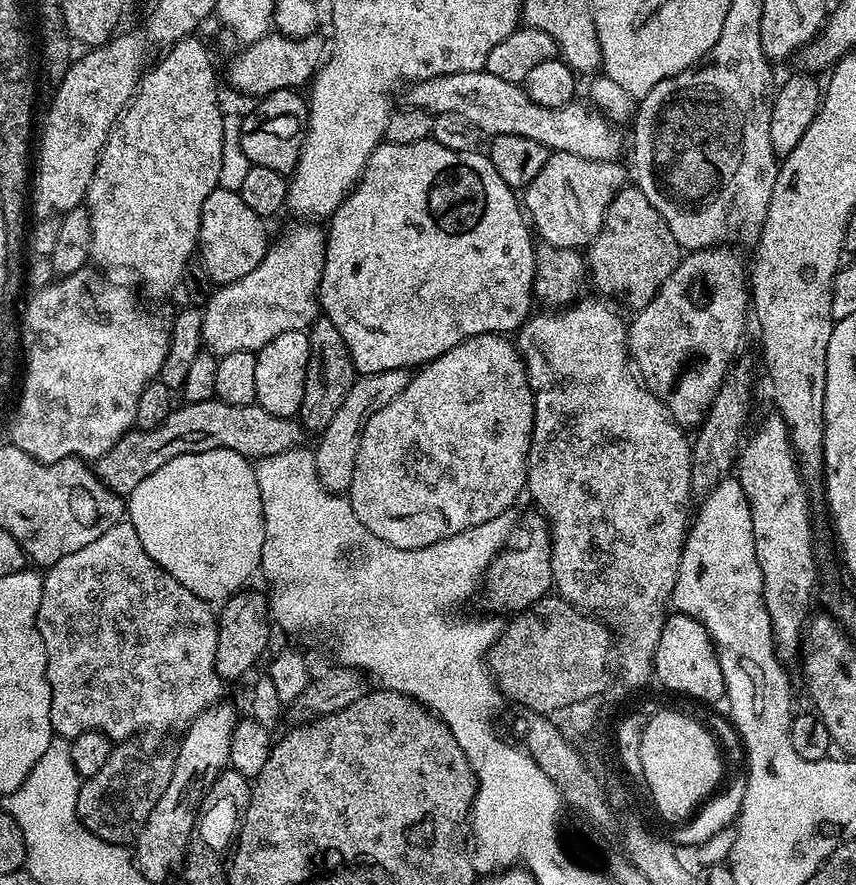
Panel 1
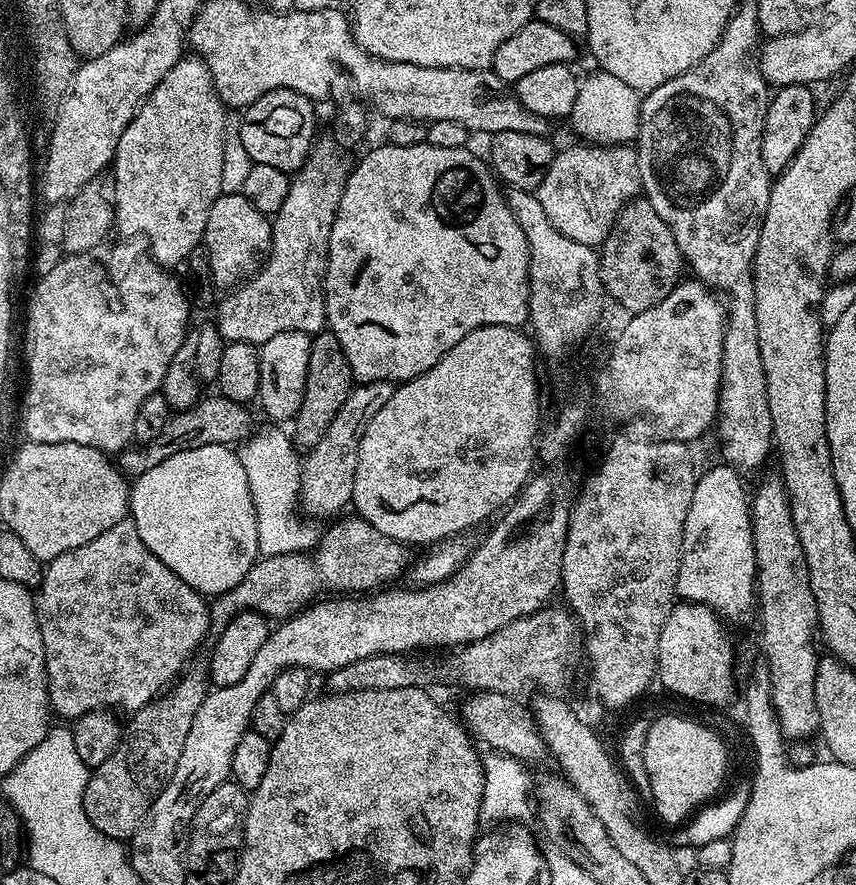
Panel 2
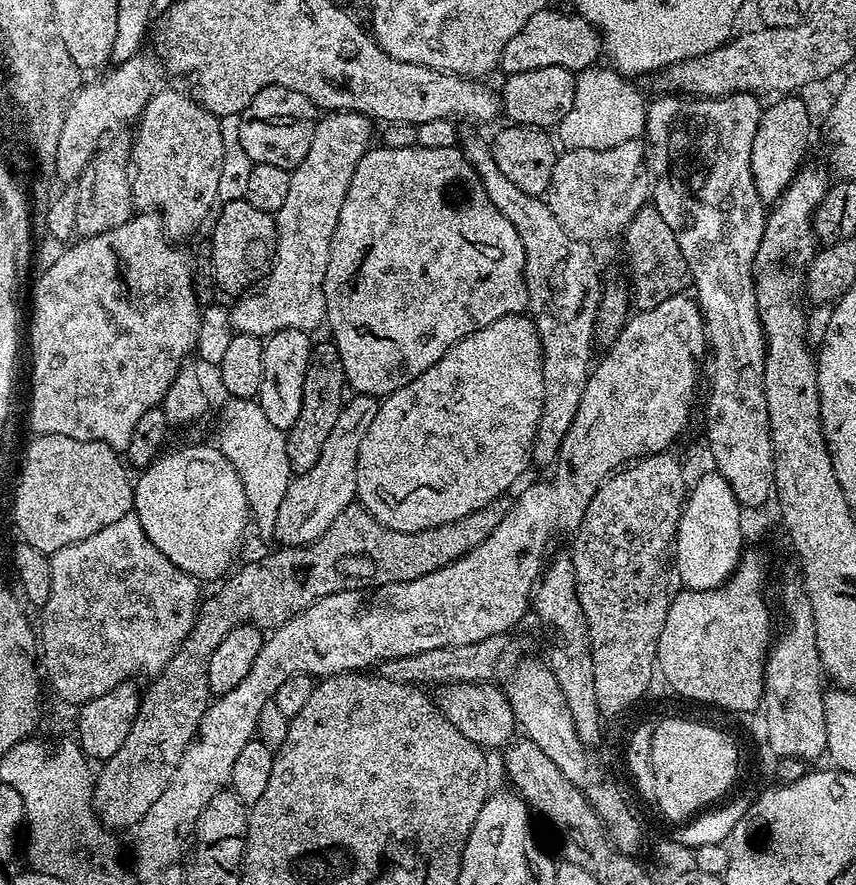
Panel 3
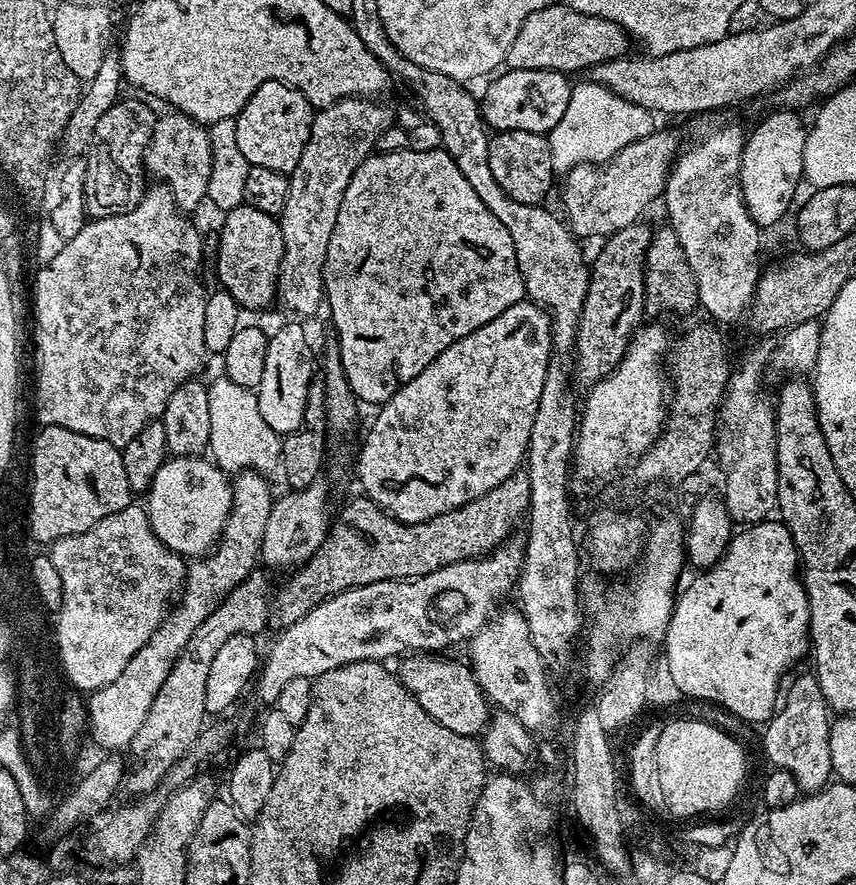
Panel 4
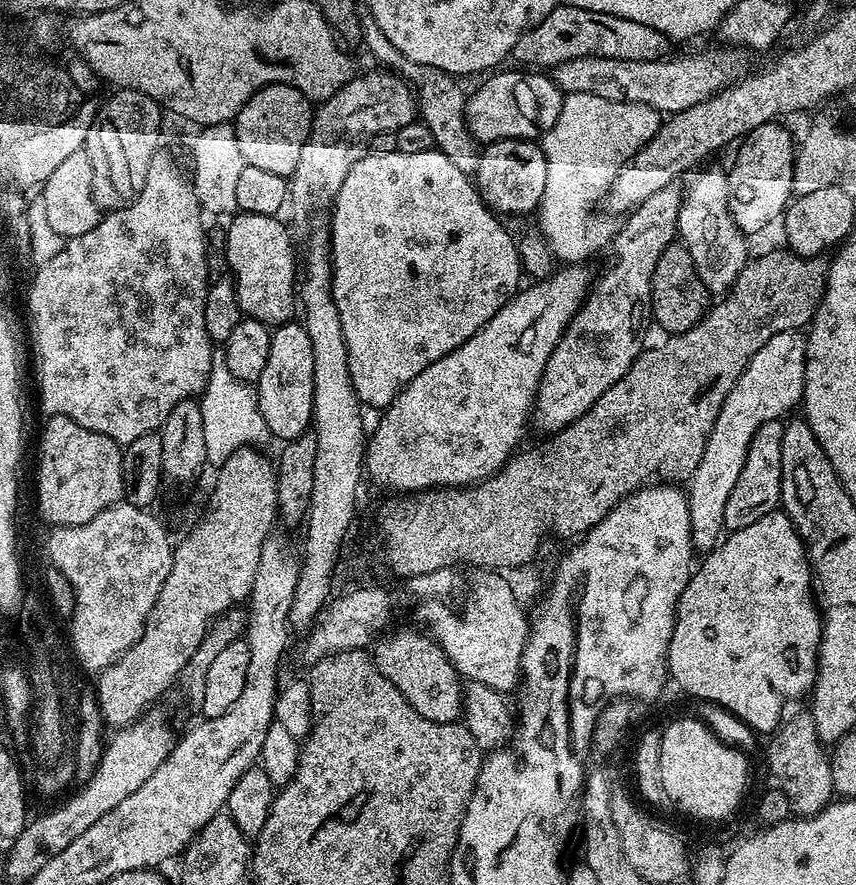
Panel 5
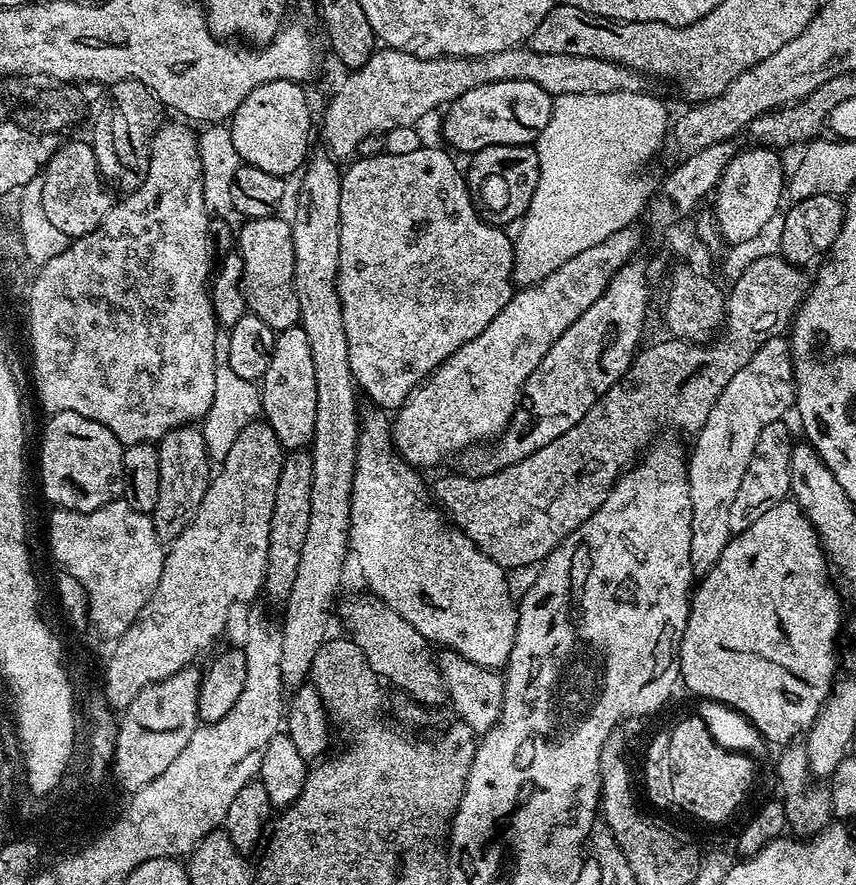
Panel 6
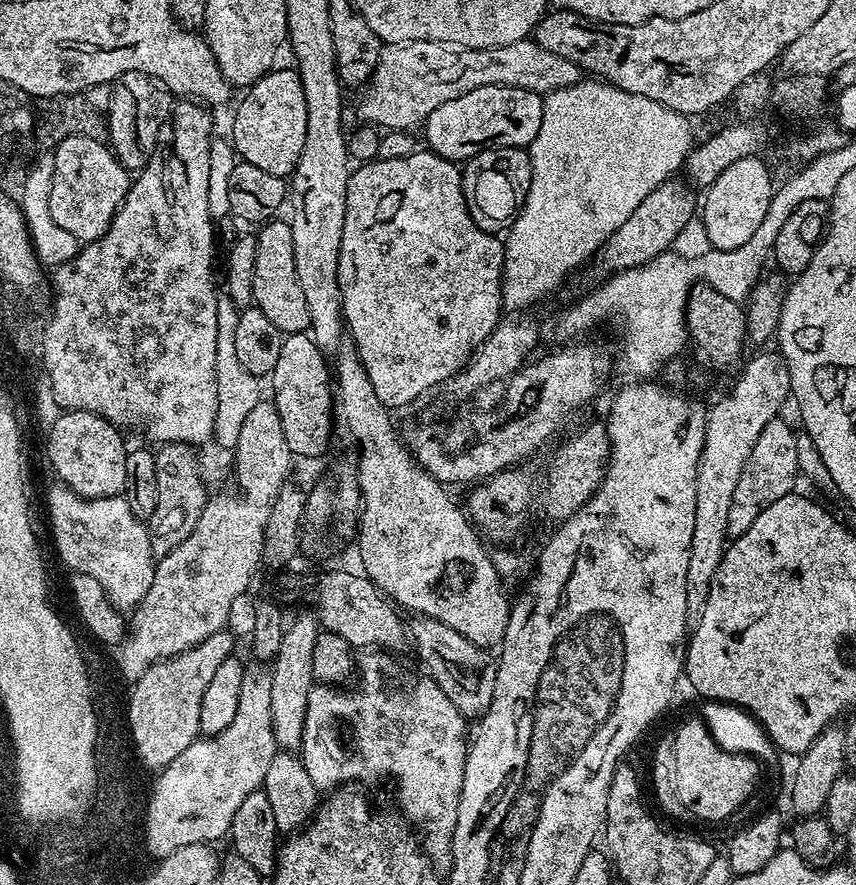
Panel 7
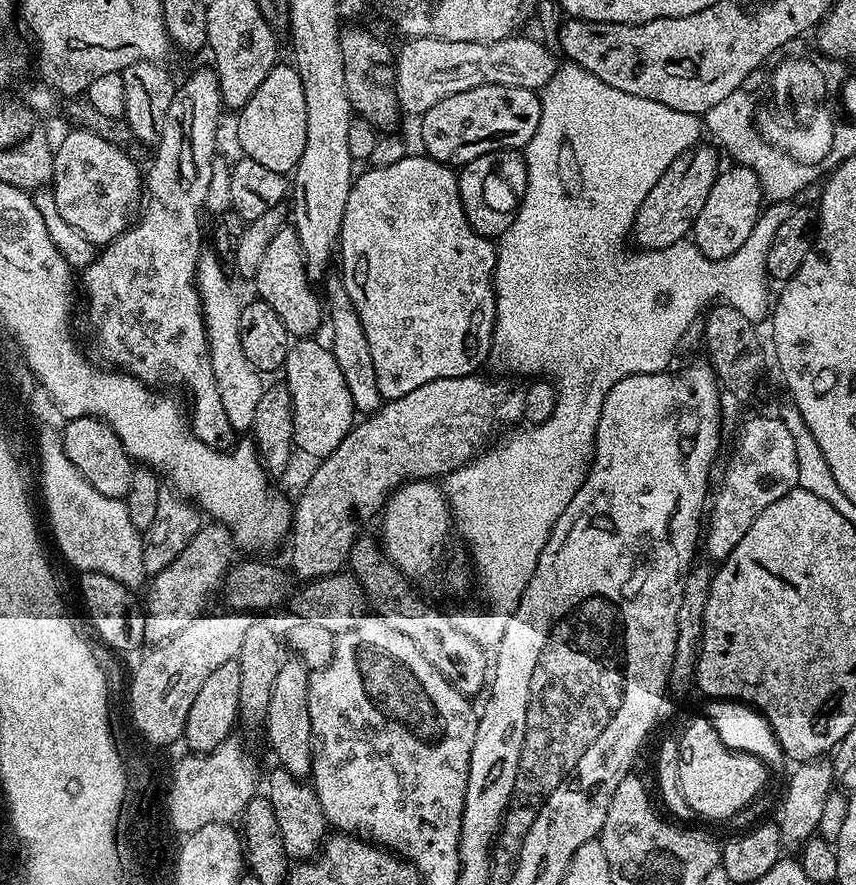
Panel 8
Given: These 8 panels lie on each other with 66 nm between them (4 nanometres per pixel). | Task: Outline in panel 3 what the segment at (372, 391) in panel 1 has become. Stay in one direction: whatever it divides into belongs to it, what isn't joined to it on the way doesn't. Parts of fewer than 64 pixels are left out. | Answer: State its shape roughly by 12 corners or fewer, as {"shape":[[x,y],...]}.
{"shape":[[353,395],[318,462],[288,483],[275,539],[303,548],[354,503],[358,446],[379,409]]}

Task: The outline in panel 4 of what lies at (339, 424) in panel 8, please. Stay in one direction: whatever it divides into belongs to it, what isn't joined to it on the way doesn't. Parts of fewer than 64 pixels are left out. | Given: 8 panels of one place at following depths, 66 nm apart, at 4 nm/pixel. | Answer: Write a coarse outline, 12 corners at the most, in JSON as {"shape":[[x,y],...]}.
{"shape":[[303,323],[269,335],[255,389],[270,430],[302,426],[312,375]]}

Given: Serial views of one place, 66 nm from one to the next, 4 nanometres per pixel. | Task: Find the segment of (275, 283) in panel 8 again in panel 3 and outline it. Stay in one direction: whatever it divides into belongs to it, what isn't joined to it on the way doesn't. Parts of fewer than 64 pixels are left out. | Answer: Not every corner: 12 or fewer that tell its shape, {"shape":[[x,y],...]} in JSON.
{"shape":[[244,199],[215,213],[212,276],[226,295],[272,268],[276,217]]}

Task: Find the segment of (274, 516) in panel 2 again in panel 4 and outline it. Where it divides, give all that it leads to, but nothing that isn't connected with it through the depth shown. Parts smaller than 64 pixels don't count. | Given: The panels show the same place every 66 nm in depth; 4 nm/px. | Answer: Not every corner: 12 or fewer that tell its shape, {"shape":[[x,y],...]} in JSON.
{"shape":[[208,384],[211,459],[229,474],[280,468],[281,433],[253,389]]}

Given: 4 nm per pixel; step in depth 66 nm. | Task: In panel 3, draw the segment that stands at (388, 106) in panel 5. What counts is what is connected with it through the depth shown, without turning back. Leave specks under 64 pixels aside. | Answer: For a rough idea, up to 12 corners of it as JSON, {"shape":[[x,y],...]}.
{"shape":[[360,112],[316,122],[276,217],[272,268],[231,305],[267,338],[326,320],[342,202],[374,140]]}

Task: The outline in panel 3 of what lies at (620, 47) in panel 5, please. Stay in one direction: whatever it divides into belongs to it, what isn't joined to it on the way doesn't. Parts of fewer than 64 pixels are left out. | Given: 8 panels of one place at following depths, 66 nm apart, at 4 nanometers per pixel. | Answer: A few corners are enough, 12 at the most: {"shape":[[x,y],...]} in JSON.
{"shape":[[538,10],[506,42],[499,71],[581,73],[602,37],[579,14]]}

